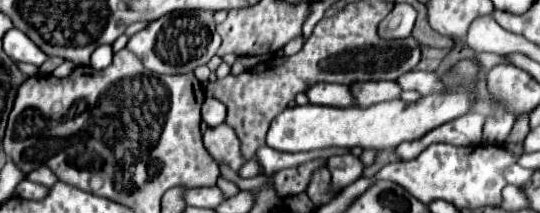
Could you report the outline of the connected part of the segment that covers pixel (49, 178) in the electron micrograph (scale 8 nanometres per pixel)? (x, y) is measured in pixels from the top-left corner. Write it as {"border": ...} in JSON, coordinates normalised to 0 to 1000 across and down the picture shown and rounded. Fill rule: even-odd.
{"border":[[[74,779],[74,789],[59,798],[48,836],[59,845],[59,854],[70,854],[70,864],[81,864],[81,873],[96,873],[96,864],[107,845],[89,779]]]}

